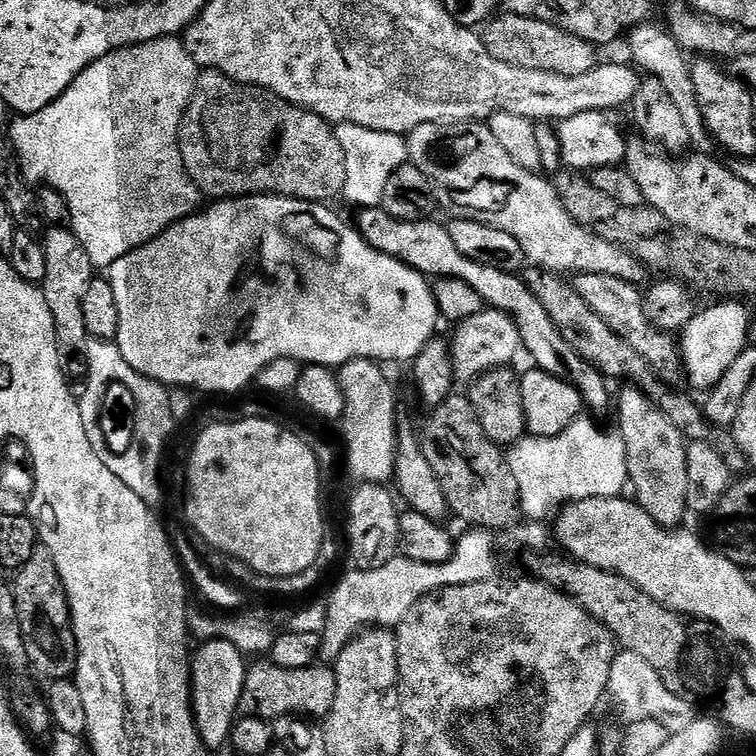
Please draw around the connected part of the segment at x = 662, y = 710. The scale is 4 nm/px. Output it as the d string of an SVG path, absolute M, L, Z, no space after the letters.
M627 650L621 651L614 658L608 679L607 695L610 700L612 696L617 710L625 716L624 720L627 723L654 719L655 722L666 726L666 730L670 734L690 728L691 723L698 718L697 713L690 706L690 702L682 702L682 698L678 698L678 694L670 694L670 690L666 690L662 678L658 678L658 674L654 674L654 666L650 666L650 662L642 662L642 658L638 658L638 654Z

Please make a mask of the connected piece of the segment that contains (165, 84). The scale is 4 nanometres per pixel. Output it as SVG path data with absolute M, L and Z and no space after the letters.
M160 36L157 40L151 40L145 44L130 44L127 48L120 48L116 52L107 52L105 56L98 58L76 75L72 84L57 100L50 102L48 106L34 114L17 115L16 121L15 119L11 121L12 129L9 130L7 139L10 141L16 162L20 165L20 172L29 185L49 184L64 199L64 204L68 207L68 216L72 219L70 221L72 233L76 235L78 242L82 242L82 250L86 250L93 269L107 270L111 264L118 262L118 258L158 238L158 234L162 234L179 220L185 220L201 207L202 193L195 182L188 177L188 171L180 160L180 123L184 117L184 111L188 109L188 103L192 101L197 75L196 63L184 48L183 39L176 36Z

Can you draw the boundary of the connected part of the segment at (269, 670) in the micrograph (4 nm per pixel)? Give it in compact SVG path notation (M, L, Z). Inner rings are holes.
M256 662L244 673L240 716L257 716L259 720L273 721L283 716L323 718L334 706L334 694L338 691L336 673L331 667L313 666L302 670L282 670L271 662Z

